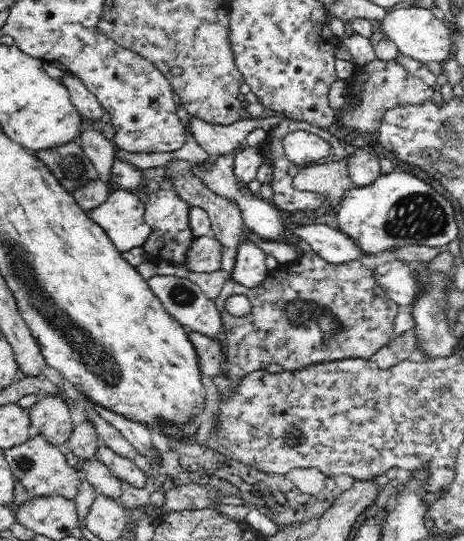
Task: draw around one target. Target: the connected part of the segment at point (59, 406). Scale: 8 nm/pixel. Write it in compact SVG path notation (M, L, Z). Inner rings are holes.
M42 396L29 409L33 435L44 434L48 442L60 447L66 443L75 428L70 416L70 408L63 396Z

